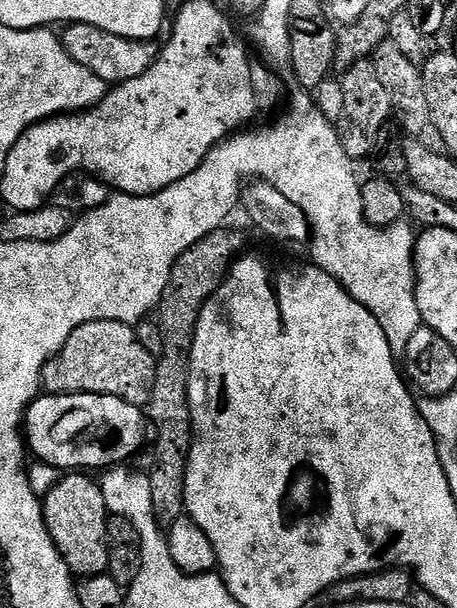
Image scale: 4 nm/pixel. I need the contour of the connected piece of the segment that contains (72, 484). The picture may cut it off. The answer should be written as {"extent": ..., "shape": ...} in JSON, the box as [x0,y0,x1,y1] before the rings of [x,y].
{"extent":[42,473,109,577],"shape":[[[67,473],[64,479],[59,479],[47,491],[47,496],[42,496],[43,520],[49,529],[49,537],[57,545],[65,565],[71,570],[72,576],[90,577],[92,575],[108,574],[109,549],[107,548],[107,517],[108,509],[105,505],[105,497],[101,493],[98,482],[90,479],[87,473]]]}

